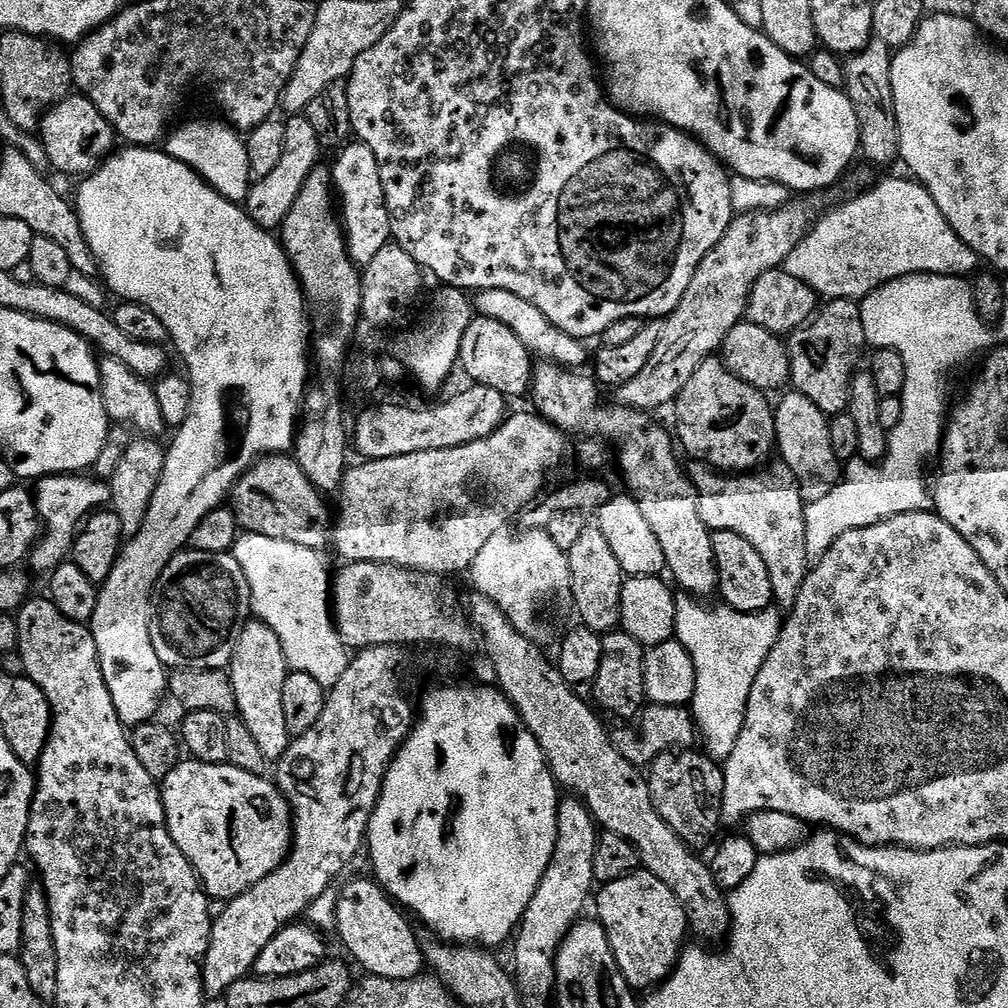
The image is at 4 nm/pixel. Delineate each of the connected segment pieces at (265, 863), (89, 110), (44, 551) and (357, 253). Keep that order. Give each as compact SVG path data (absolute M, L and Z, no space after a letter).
M184 758L166 774L162 795L170 838L174 838L178 850L186 854L213 901L227 902L250 890L250 886L262 882L266 874L283 864L292 850L292 807L267 775L250 774L229 763L207 764Z
M79 94L65 97L45 113L41 118L38 137L53 169L75 178L95 172L112 155L118 144L115 130L110 122L106 122L106 118L102 118L98 106Z
M61 474L42 476L34 484L36 514L42 518L42 535L37 539L31 553L30 565L36 572L51 574L59 564L71 557L76 533L85 519L93 512L111 505L111 486L99 478L88 474Z
M349 142L335 153L336 165L331 165L332 187L338 197L338 215L344 225L344 239L348 242L348 253L358 266L369 264L392 240L390 214L386 206L386 194L382 190L382 174L378 174L378 158L374 158L374 150L359 142Z

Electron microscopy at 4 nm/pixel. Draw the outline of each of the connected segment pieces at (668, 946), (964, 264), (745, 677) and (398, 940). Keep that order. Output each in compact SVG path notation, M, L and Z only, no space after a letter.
M643 870L633 871L603 885L595 893L594 908L595 904L595 919L606 930L618 970L622 970L628 985L633 990L652 990L663 984L679 962L686 944L684 935L690 932L682 902L674 898L666 882Z
M912 178L907 179L884 180L881 184L866 189L853 200L848 200L837 208L828 208L811 225L793 253L786 258L782 265L783 271L798 278L798 282L806 282L806 286L815 290L817 297L857 302L878 290L878 286L910 274L929 272L964 278L969 275L967 272L975 273L976 264L978 265L976 252L970 250L970 246L966 246L962 238L958 238L950 222L946 222L942 210L938 210L938 202L934 202L923 184Z
M677 595L675 639L679 640L681 646L692 655L694 662L696 689L690 707L692 715L696 717L696 727L702 737L702 744L705 744L703 747L713 760L723 762L734 750L734 742L738 742L738 734L742 734L744 729L750 686L754 686L754 678L758 678L762 662L766 662L770 650L774 650L774 642L778 642L778 634L782 627L782 612L776 606L761 612L739 612L727 606L719 607L711 608L708 602L694 596Z
M375 879L352 880L344 889L339 889L334 932L340 935L345 950L365 968L368 976L409 980L425 971L424 951L420 949L420 940L412 933L407 919L409 917Z

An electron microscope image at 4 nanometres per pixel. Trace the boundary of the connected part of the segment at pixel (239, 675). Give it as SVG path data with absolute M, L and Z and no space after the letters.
M249 619L242 634L238 634L238 646L234 646L230 675L236 695L236 712L242 722L246 722L256 745L270 762L280 760L290 743L286 718L282 711L282 686L288 673L288 664L277 634L263 621Z

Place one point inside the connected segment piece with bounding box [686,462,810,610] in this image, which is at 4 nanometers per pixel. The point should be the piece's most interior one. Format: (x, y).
(767, 508)

